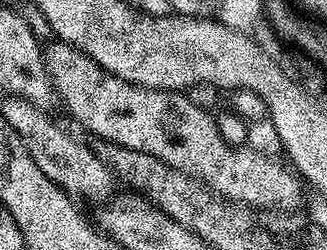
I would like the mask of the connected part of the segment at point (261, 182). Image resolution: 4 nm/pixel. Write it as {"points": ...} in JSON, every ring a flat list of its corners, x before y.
{"points":[[54,40,44,46,43,52,54,94,94,138,155,156,209,185,219,195,251,209,300,210,306,189,302,178,288,164,280,165,280,160,272,156,227,144,219,133,216,116,208,109,195,107,184,92,148,89,119,79,66,41]]}

